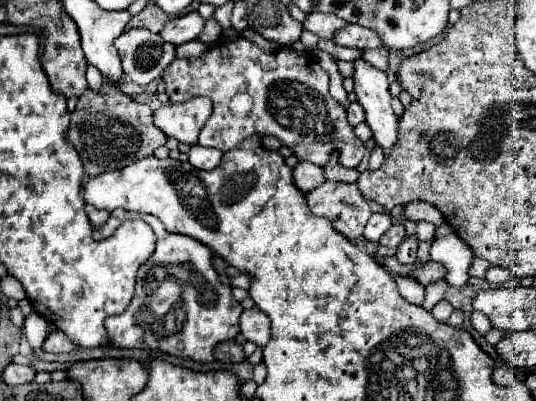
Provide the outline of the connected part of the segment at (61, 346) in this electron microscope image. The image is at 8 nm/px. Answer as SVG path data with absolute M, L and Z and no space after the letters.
M56 329L56 331L52 331L52 333L48 335L48 339L44 341L42 349L44 349L44 351L50 351L50 353L68 353L68 351L74 349L74 345L70 343L70 339L68 339L62 331Z

